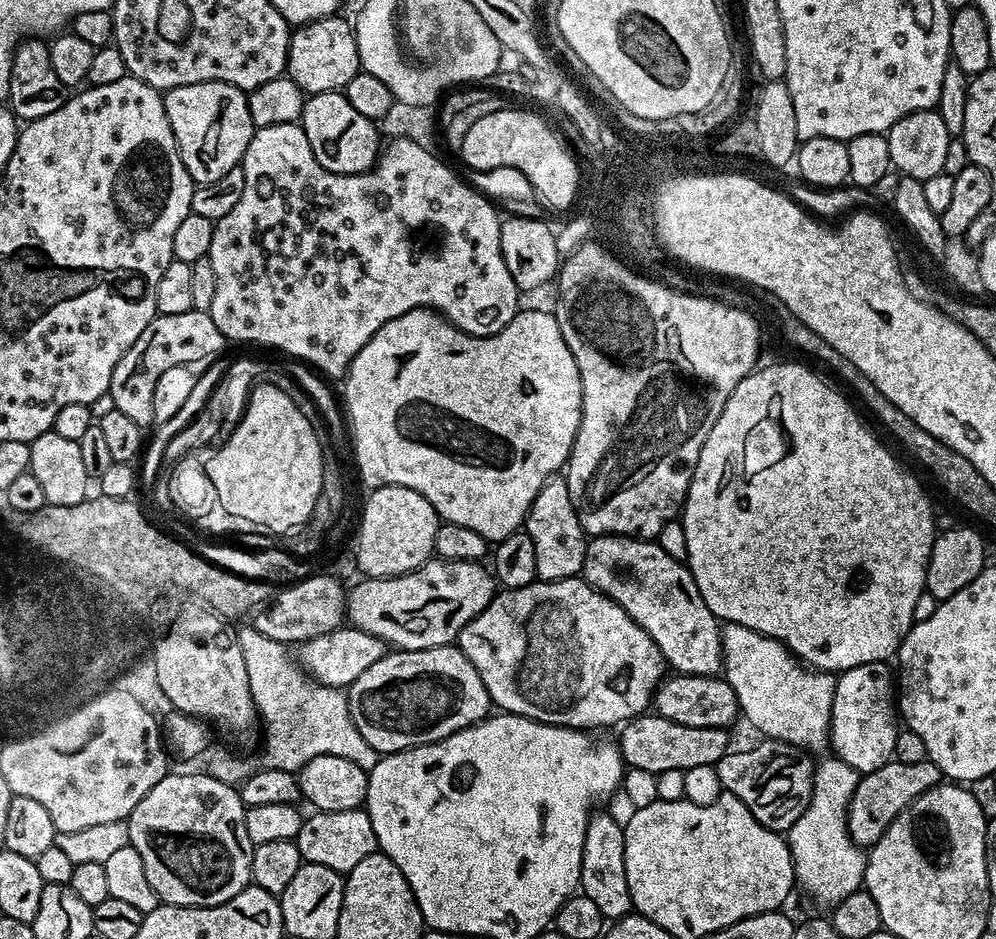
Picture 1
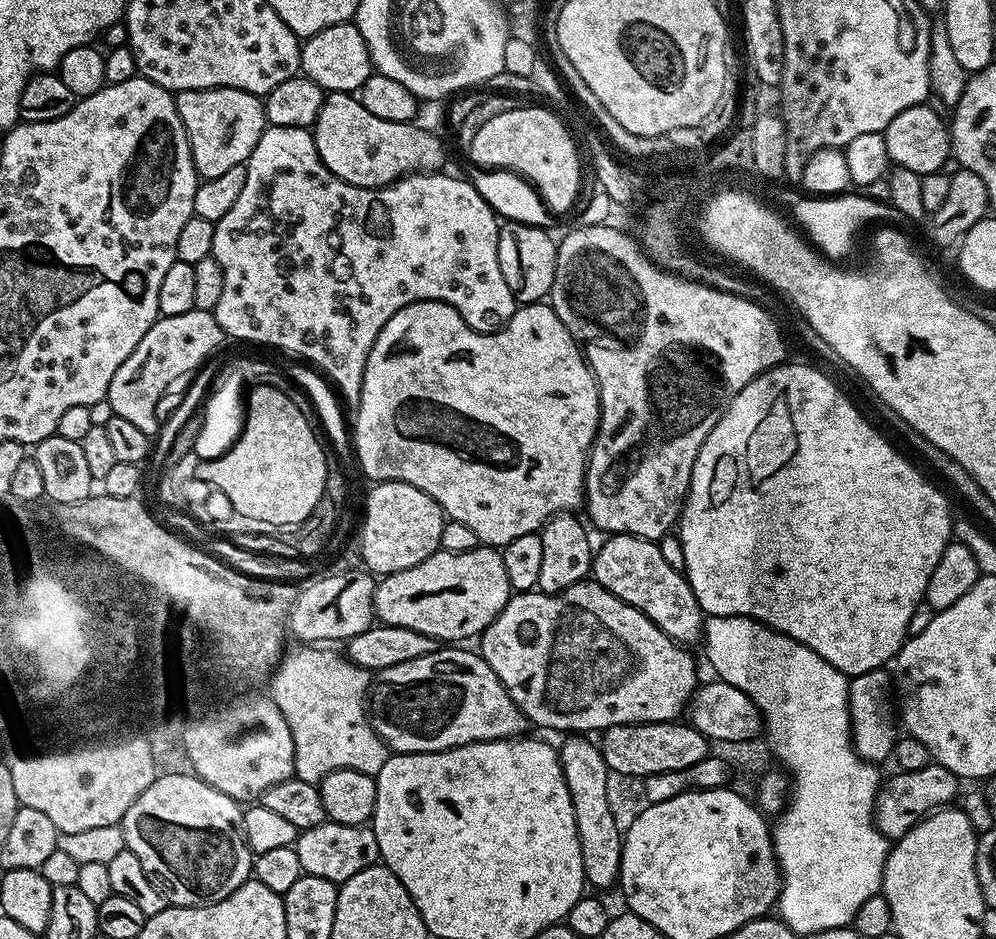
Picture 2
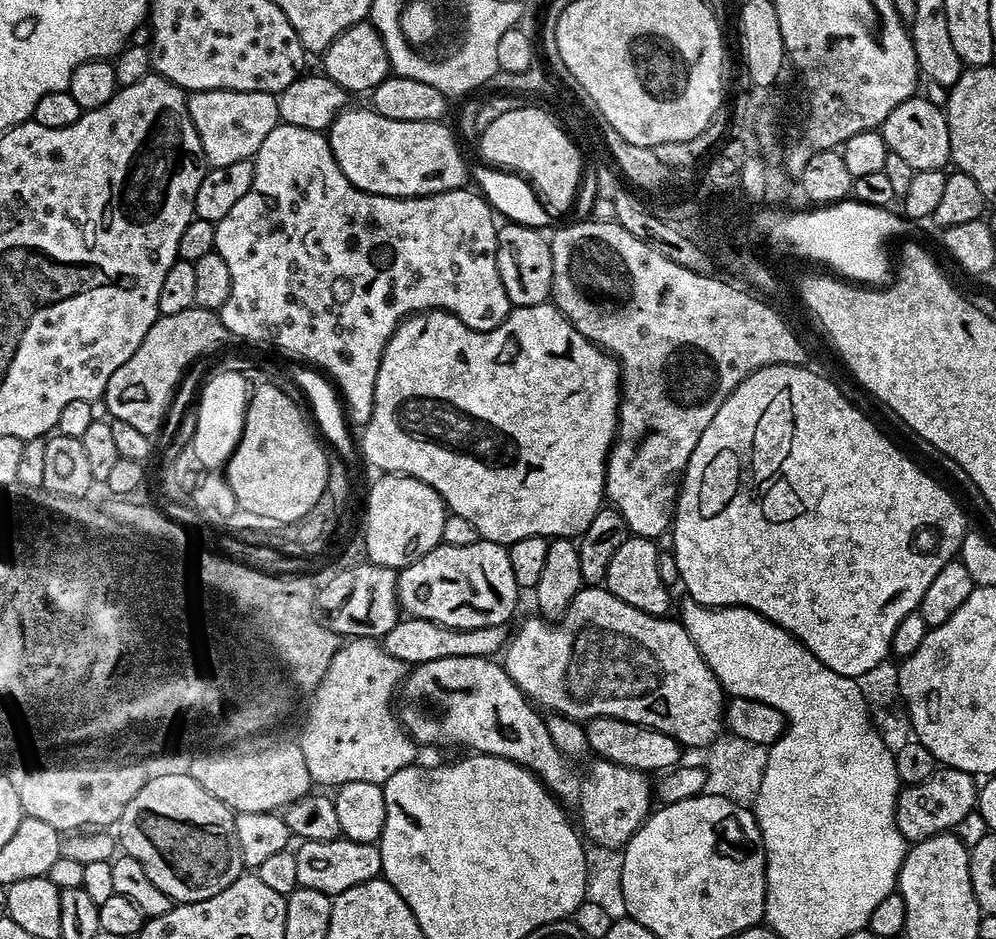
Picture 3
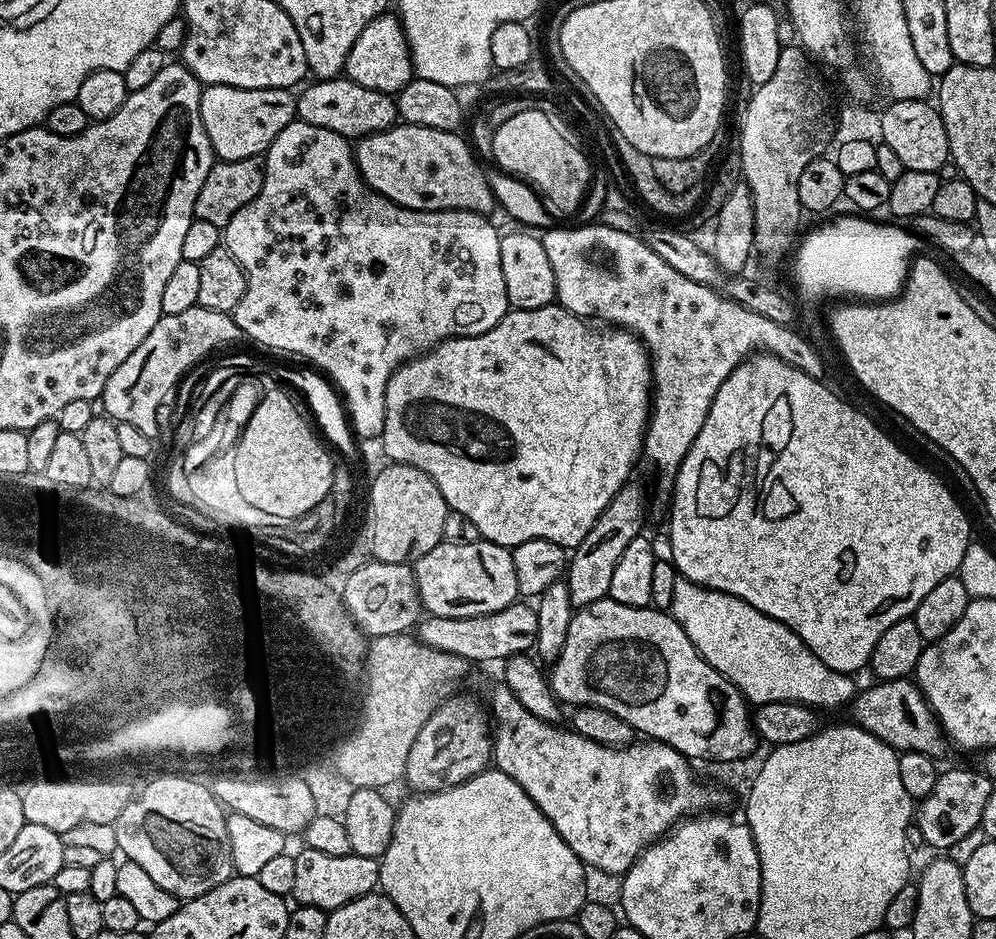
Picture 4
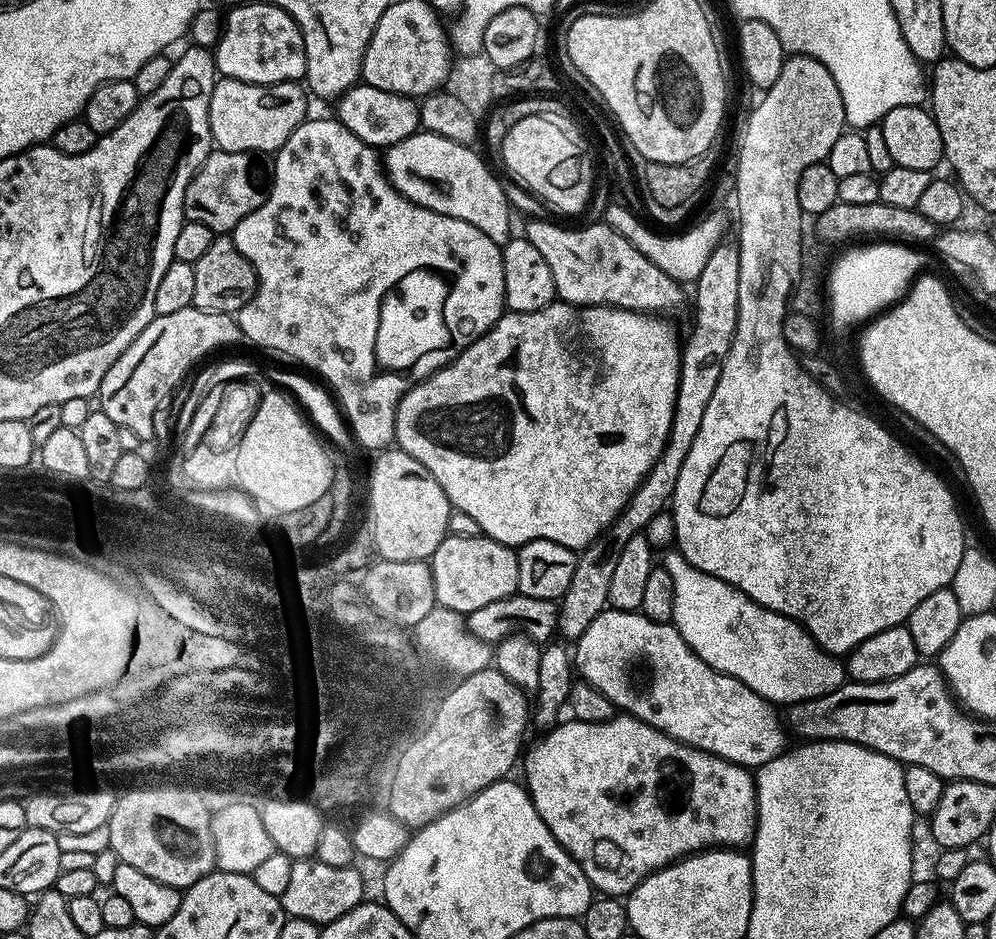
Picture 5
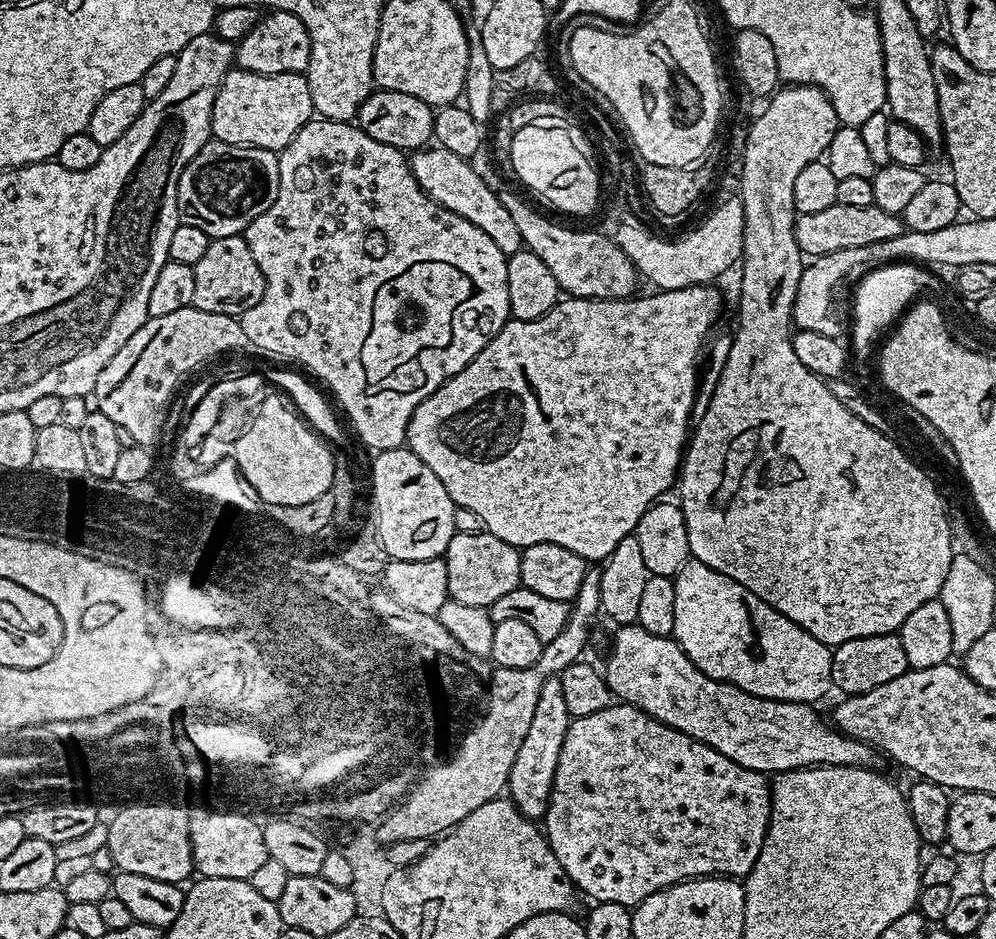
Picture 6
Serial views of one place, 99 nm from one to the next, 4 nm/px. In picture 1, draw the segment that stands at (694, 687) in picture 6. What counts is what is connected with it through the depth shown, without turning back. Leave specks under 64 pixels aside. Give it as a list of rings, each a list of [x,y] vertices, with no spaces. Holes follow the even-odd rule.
[[[571,576],[565,580],[533,582],[526,585],[525,588],[510,588],[501,591],[492,597],[486,610],[482,610],[482,614],[478,614],[473,620],[466,622],[466,626],[460,631],[458,637],[458,647],[462,654],[466,654],[466,658],[470,658],[474,670],[478,670],[493,705],[501,713],[525,716],[543,724],[553,724],[563,728],[596,730],[592,728],[608,728],[611,724],[620,726],[638,716],[645,715],[653,703],[656,689],[660,687],[661,680],[666,676],[664,655],[658,650],[654,638],[650,638],[650,634],[646,634],[646,630],[642,630],[642,626],[638,626],[638,622],[634,622],[634,618],[630,618],[630,614],[626,614],[626,610],[622,610],[622,606],[618,606],[618,602],[614,602],[610,597],[603,596],[601,592],[591,588],[588,581],[580,576]]]

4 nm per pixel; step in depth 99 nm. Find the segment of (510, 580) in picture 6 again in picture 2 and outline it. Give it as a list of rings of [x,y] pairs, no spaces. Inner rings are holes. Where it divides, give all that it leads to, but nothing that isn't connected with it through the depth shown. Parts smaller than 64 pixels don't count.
[[[477,546],[462,554],[438,550],[418,566],[383,577],[376,585],[374,610],[379,623],[404,626],[437,642],[468,642],[488,629],[512,595],[503,555],[495,547]]]

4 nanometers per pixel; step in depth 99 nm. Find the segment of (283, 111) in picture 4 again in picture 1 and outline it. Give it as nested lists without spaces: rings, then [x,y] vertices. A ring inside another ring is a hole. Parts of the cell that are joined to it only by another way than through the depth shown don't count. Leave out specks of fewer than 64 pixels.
[[[194,82],[190,86],[167,89],[163,98],[178,154],[193,185],[218,182],[222,174],[241,167],[254,131],[247,92],[226,82]]]

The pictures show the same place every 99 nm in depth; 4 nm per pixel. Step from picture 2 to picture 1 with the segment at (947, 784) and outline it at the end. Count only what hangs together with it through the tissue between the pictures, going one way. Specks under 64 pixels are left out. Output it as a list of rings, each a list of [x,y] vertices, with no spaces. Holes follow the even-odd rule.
[[[891,759],[881,769],[861,775],[858,786],[848,803],[848,833],[859,848],[871,850],[886,834],[886,830],[915,800],[935,784],[941,783],[942,773],[932,760],[898,762]]]

